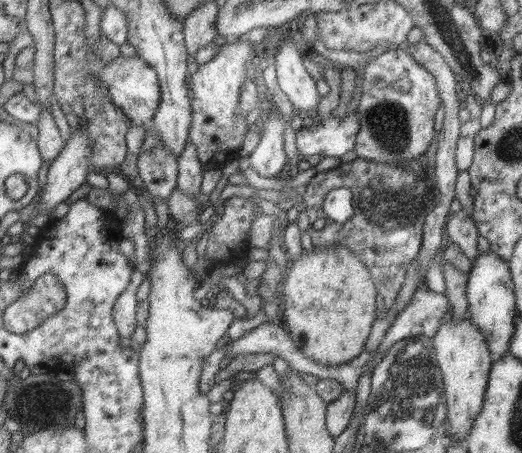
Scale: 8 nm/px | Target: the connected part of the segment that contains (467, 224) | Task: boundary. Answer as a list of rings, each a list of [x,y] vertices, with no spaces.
[[[464,209],[451,213],[445,224],[446,239],[457,244],[472,264],[479,253],[477,239],[480,236],[476,225]]]

